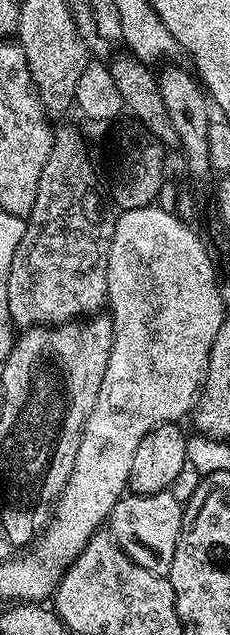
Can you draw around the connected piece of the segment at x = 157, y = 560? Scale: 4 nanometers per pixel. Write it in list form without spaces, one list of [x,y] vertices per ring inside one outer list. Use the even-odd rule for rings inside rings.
[[[170,490],[152,495],[124,494],[113,505],[109,516],[109,533],[129,558],[137,565],[149,569],[154,575],[166,576],[173,565],[173,549],[181,533],[184,504]]]

